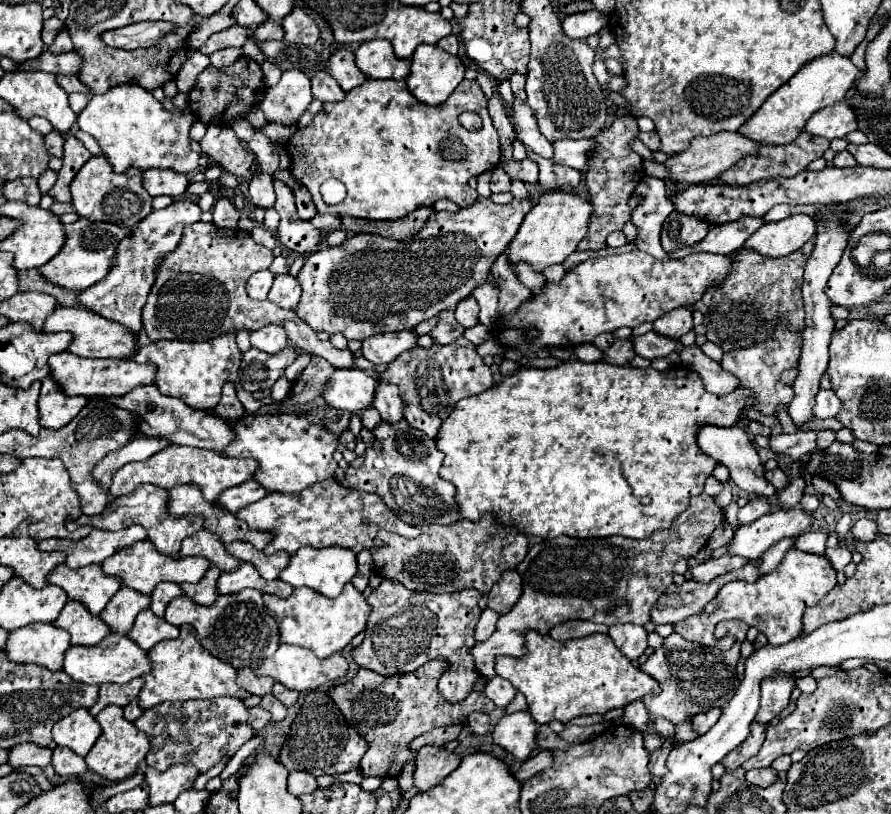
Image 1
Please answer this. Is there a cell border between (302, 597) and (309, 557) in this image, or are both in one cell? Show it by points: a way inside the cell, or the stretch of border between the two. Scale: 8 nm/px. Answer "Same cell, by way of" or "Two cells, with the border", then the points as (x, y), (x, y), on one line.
Two cells, with the border (294, 588), (306, 587), (315, 590), (322, 596), (337, 598), (342, 593), (343, 587), (348, 582), (351, 582)

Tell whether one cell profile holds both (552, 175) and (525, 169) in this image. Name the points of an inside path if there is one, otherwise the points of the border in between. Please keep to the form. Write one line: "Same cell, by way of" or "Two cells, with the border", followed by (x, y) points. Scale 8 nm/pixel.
Two cells, with the border (527, 157), (530, 157), (539, 166), (539, 185), (537, 187)

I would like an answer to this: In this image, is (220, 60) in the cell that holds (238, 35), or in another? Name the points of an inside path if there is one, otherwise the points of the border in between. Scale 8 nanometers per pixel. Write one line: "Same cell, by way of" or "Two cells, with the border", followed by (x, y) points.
Two cells, with the border (209, 55), (213, 54), (216, 50), (224, 49), (227, 47), (243, 48)

